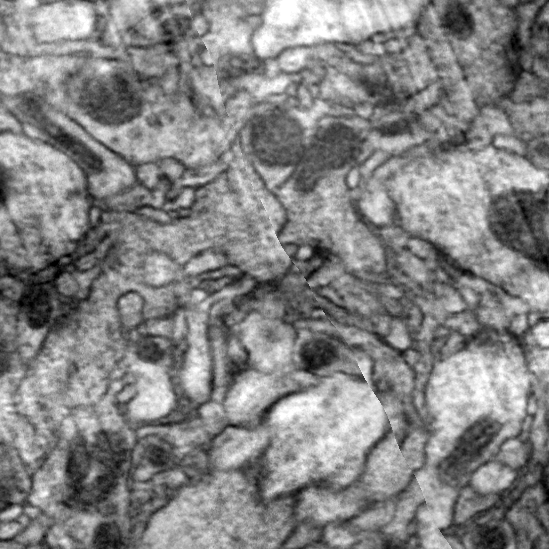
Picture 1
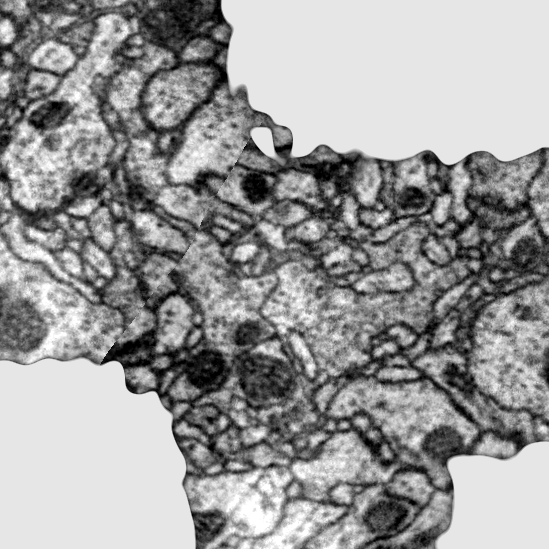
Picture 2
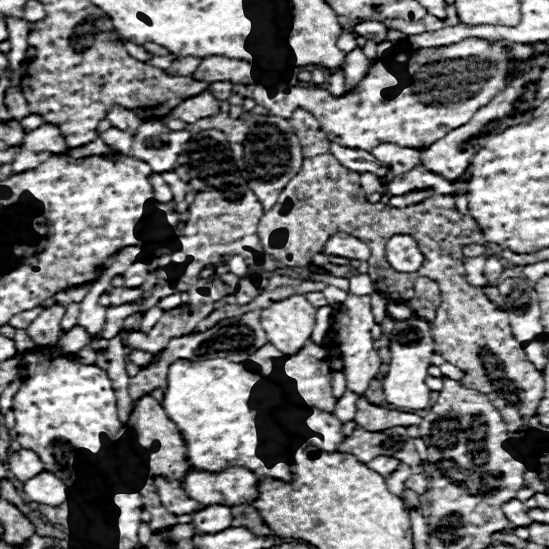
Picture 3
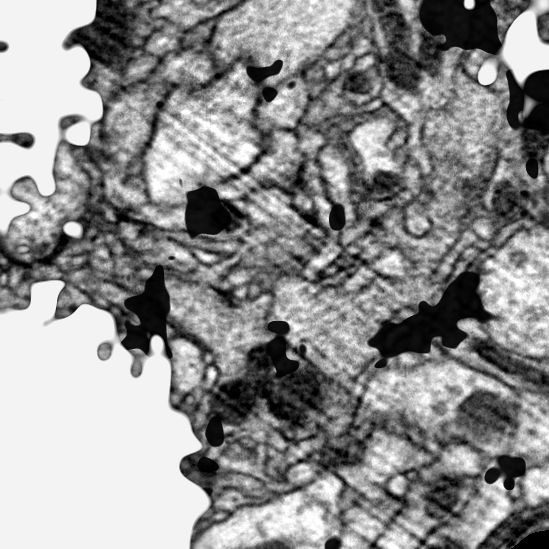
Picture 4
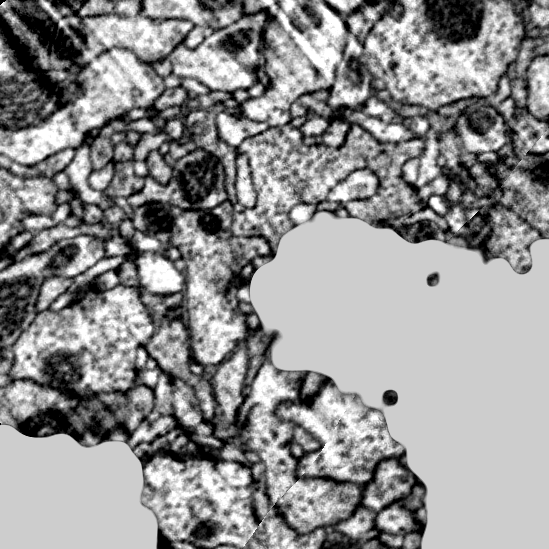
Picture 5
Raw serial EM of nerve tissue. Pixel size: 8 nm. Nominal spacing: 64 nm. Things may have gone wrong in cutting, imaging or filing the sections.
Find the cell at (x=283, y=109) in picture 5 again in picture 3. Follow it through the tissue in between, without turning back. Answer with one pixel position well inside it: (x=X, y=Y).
(x=417, y=96)

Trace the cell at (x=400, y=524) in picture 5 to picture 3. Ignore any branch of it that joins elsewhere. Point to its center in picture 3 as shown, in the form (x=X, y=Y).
(x=213, y=519)

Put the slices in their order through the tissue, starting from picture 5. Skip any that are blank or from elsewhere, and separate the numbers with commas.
5, 2, 4, 1, 3

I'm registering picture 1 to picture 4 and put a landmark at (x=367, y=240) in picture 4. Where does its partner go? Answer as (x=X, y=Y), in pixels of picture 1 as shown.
(x=183, y=300)

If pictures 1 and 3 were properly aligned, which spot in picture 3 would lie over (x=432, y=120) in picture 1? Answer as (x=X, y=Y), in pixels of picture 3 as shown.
(x=109, y=134)

